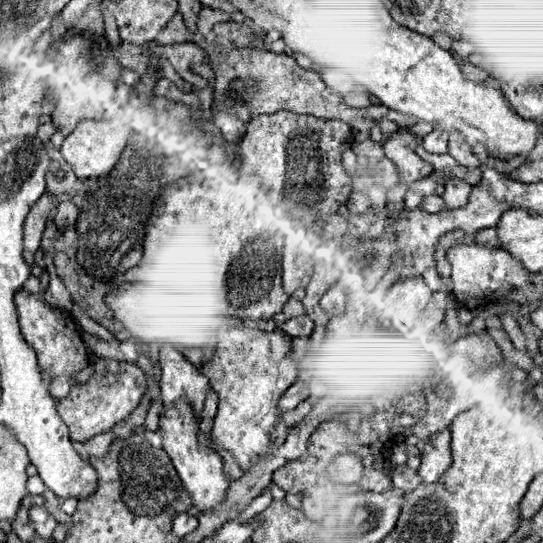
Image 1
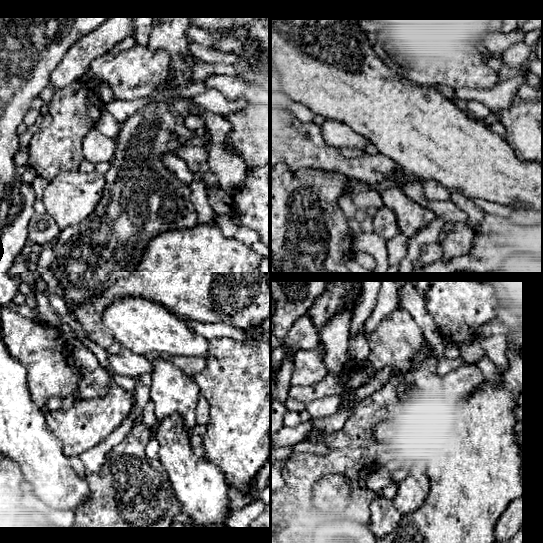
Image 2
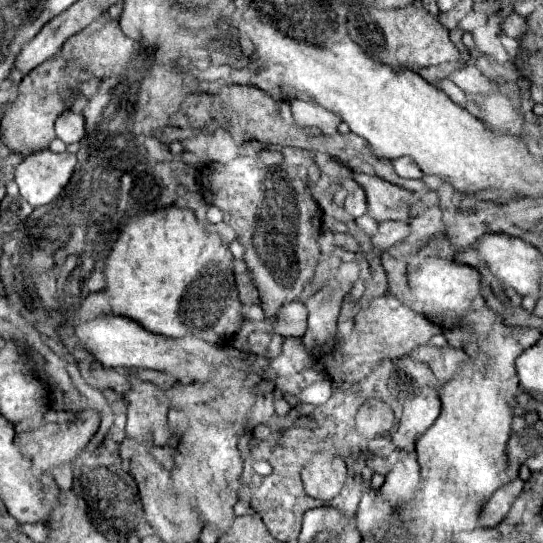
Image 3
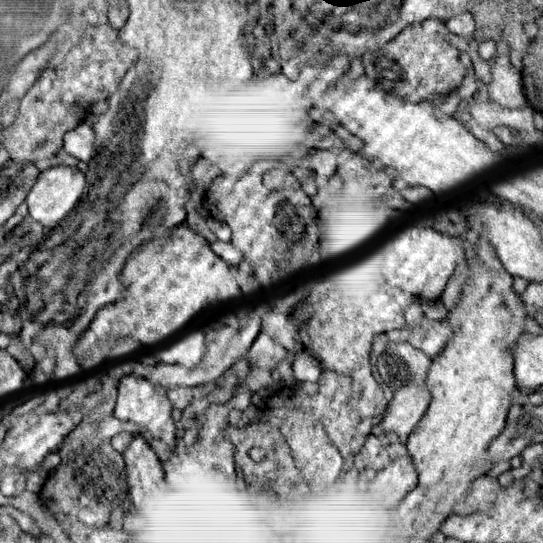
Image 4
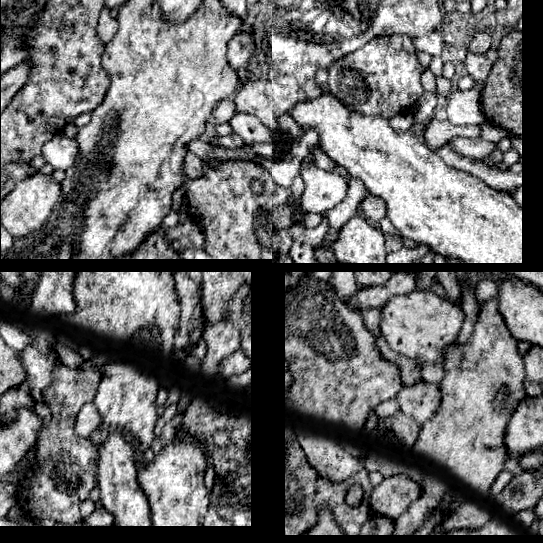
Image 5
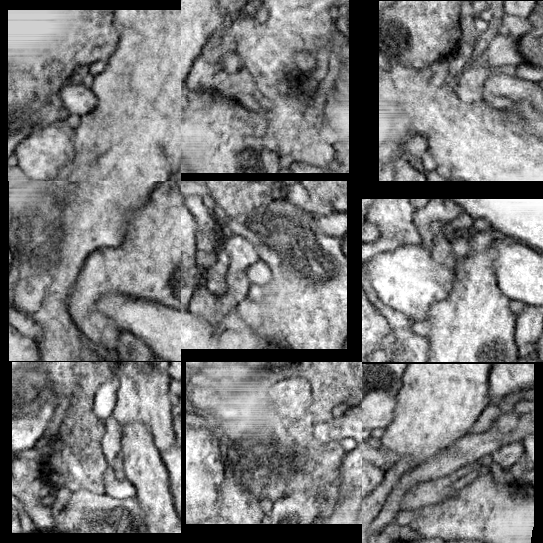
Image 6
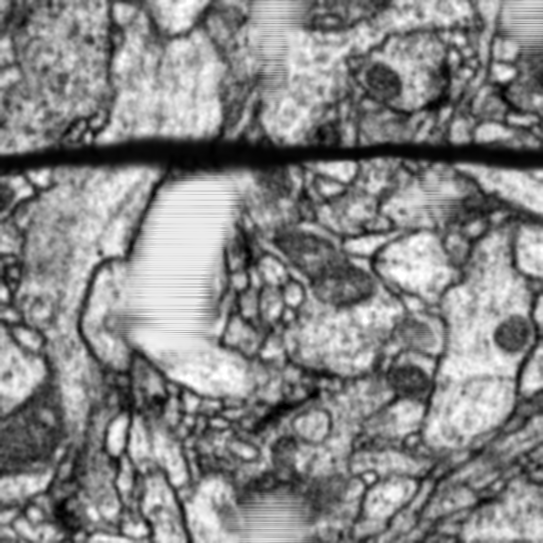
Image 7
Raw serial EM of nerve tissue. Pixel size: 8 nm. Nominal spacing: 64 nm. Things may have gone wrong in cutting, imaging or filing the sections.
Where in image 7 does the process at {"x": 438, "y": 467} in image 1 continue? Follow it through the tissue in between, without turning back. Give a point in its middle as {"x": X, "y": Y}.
{"x": 388, "y": 498}

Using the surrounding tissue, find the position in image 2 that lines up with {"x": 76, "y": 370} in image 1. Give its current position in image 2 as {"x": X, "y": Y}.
{"x": 66, "y": 384}

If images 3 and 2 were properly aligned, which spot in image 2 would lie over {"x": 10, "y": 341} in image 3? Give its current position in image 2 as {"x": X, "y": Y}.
{"x": 39, "y": 328}

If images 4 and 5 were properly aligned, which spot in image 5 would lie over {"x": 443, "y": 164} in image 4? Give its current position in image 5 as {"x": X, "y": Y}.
{"x": 396, "y": 174}

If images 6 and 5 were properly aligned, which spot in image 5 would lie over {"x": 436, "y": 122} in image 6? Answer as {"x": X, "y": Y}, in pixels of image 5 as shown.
{"x": 395, "y": 182}

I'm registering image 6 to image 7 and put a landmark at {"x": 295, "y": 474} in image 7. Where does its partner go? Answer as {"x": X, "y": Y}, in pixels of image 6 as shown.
{"x": 274, "y": 435}

